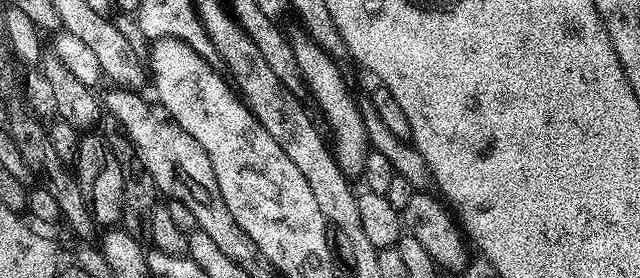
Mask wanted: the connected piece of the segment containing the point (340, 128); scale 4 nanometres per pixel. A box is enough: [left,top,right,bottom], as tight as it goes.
[295,38,370,178]

